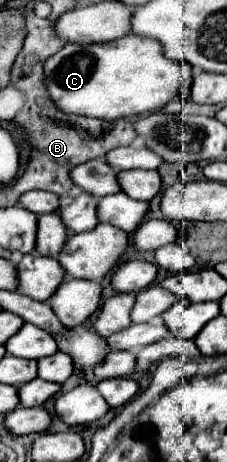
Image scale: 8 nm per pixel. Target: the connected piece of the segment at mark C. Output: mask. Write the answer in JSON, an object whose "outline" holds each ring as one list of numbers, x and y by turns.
{"outline":[[134,33,110,43,92,43,92,45,66,43,56,55,52,55,46,61,44,73,48,93,56,101,58,109,62,109,64,113,96,117,104,121,116,121,122,117,160,111,176,95,180,95,186,101,188,87,192,85,192,69,188,65,166,59,158,41,152,41,152,37,134,37]]}

